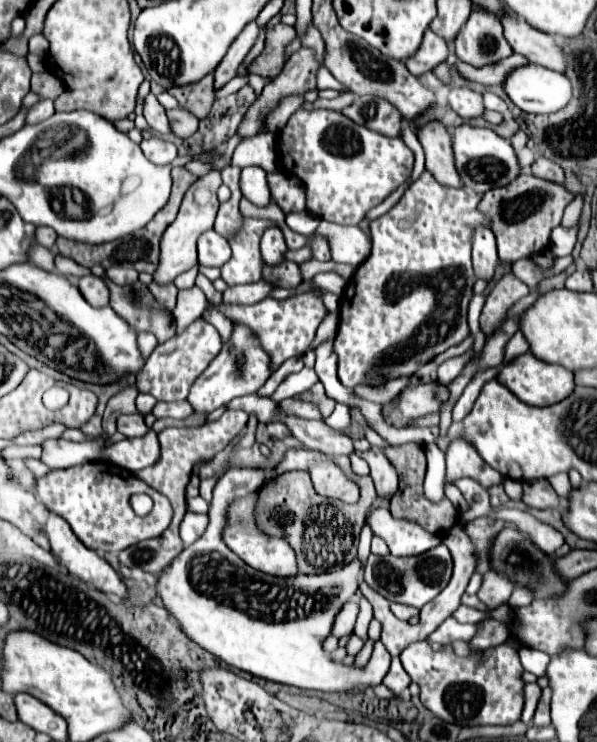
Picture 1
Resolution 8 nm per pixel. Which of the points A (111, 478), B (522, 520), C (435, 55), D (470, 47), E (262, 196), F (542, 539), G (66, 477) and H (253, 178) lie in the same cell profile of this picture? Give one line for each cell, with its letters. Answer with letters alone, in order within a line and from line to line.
A G
B F
C
D
E H

